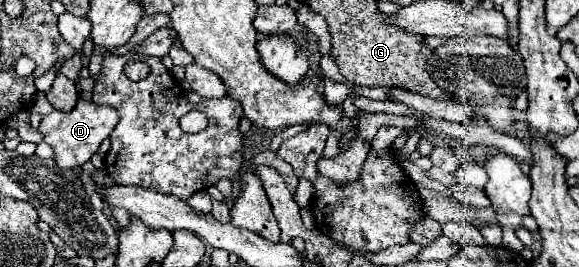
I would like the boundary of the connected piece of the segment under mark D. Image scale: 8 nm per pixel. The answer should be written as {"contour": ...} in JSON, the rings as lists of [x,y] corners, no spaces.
{"contour":[[[80,98],[78,104],[74,106],[74,110],[70,110],[70,112],[54,110],[52,114],[44,116],[38,126],[38,132],[42,132],[44,140],[52,146],[52,150],[56,154],[56,164],[60,168],[70,170],[74,166],[82,166],[84,162],[88,162],[92,158],[94,152],[98,152],[102,140],[106,140],[110,136],[116,122],[118,122],[118,114],[114,108],[98,106],[94,102]]]}

